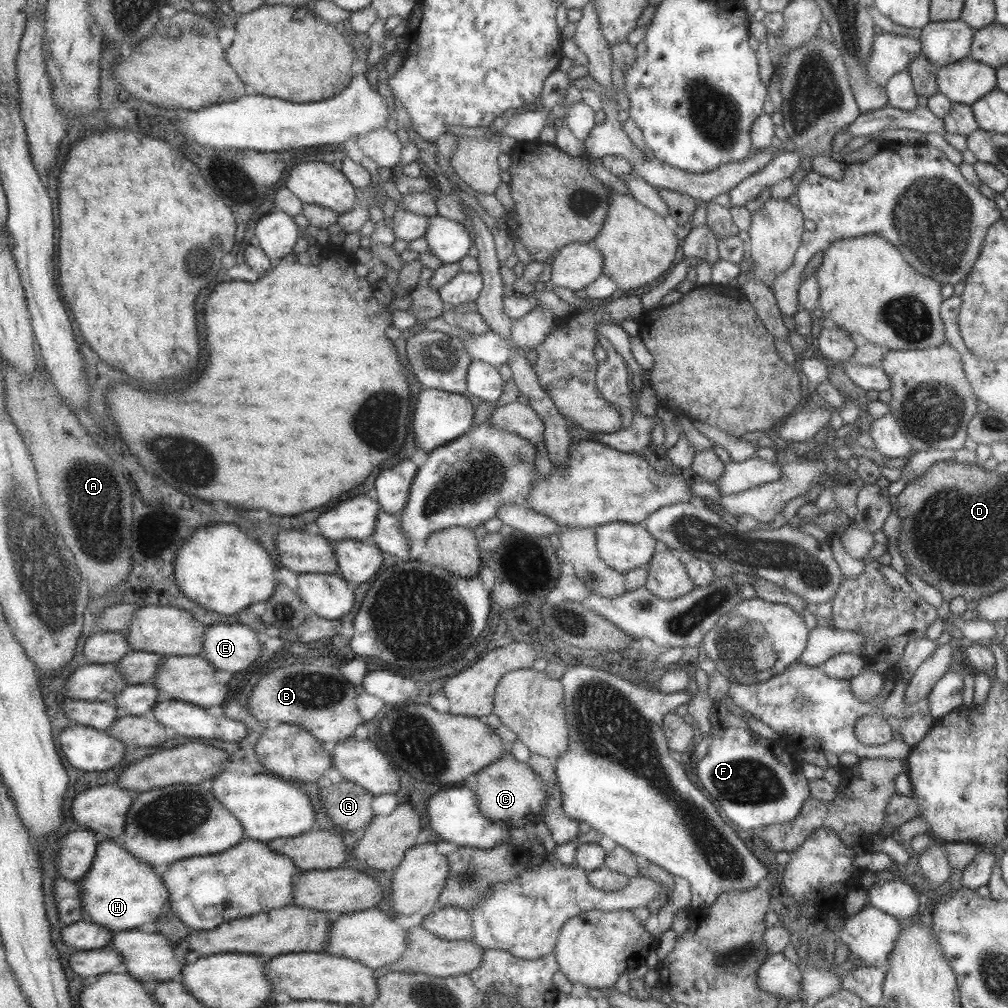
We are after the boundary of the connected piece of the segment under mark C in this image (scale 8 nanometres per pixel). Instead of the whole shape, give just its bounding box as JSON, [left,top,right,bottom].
[476,751,546,828]

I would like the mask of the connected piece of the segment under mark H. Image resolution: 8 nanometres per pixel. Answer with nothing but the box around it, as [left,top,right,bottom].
[79,839,170,932]

